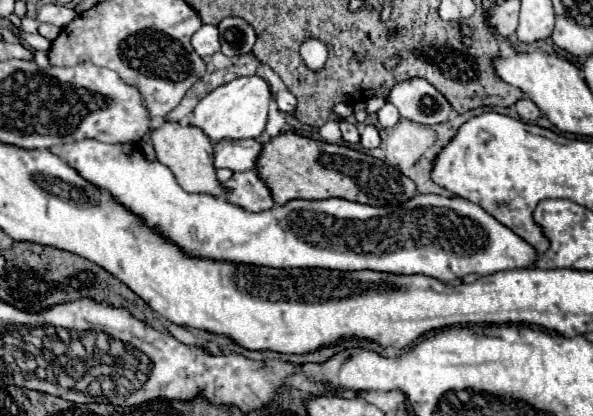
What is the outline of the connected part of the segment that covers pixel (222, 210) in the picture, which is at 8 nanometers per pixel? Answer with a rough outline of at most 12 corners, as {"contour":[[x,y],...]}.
{"contour":[[136,144],[50,148],[190,256],[452,282],[540,254],[416,194],[250,212]]}

